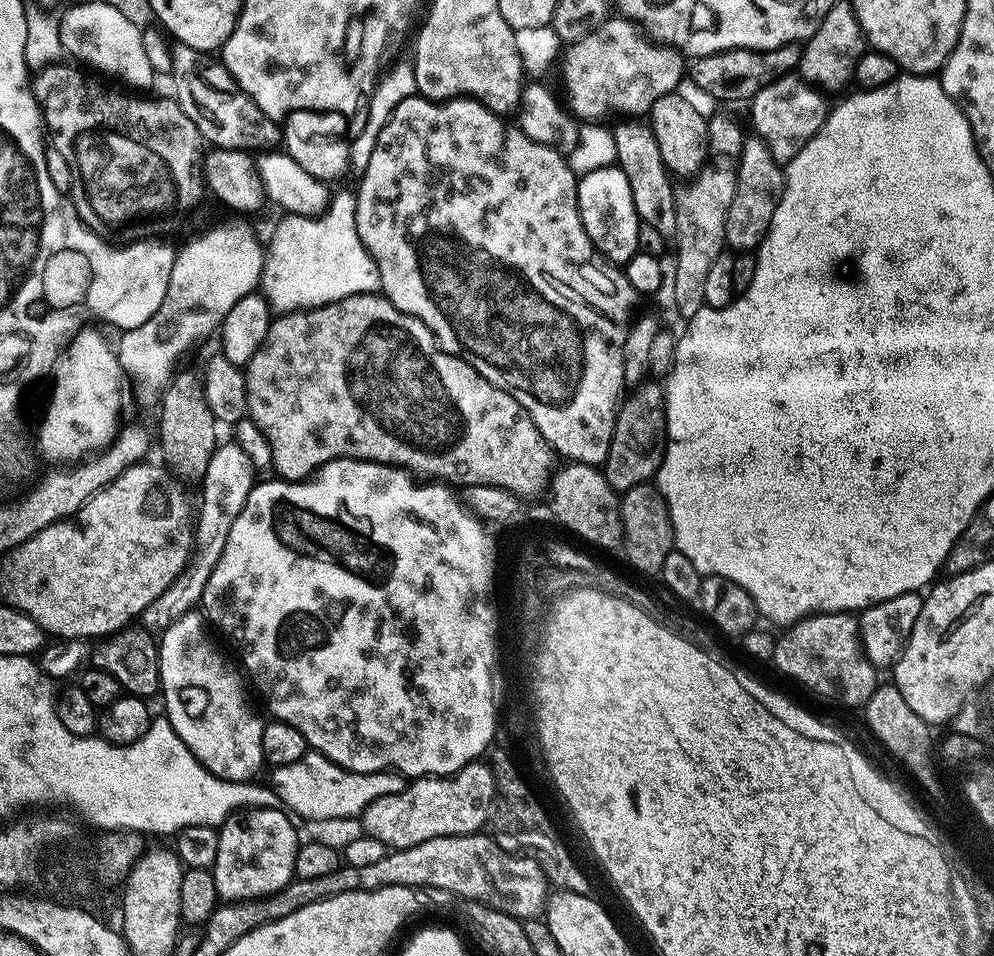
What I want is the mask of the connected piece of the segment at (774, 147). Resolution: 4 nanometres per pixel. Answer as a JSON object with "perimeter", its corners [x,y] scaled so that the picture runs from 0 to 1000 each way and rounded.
{"perimeter":[[[794,77],[775,86],[757,101],[757,134],[761,137],[758,139],[769,147],[781,172],[792,174],[799,161],[803,161],[803,157],[807,157],[807,153],[811,153],[811,149],[815,149],[815,144],[823,140],[835,116],[835,109],[828,104],[832,105],[801,77]]]}

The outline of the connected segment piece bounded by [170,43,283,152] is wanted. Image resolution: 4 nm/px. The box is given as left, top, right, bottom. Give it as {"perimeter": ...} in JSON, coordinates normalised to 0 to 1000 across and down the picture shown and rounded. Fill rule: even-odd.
{"perimeter":[[[178,45],[173,53],[173,74],[171,82],[175,84],[176,104],[184,113],[206,145],[214,154],[223,156],[239,156],[241,158],[267,159],[281,156],[285,150],[285,133],[272,122],[255,105],[238,90],[233,78],[222,66],[217,65],[214,58],[195,52],[186,46]]]}

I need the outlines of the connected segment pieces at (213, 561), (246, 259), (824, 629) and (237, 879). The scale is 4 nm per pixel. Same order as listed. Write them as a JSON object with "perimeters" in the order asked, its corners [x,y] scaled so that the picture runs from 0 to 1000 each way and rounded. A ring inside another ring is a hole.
{"perimeters":[[[[235,462],[218,463],[203,503],[205,512],[201,515],[201,537],[195,540],[195,572],[189,583],[189,591],[166,619],[159,621],[159,626],[147,634],[143,653],[148,660],[164,663],[172,653],[179,651],[179,646],[194,639],[204,629],[207,609],[211,609],[211,600],[215,600],[219,584],[223,584],[227,563],[231,563],[231,550],[235,550],[235,542],[243,538],[243,529],[247,529],[247,521],[256,509],[254,497],[256,491],[252,479],[247,479],[247,473],[241,467]]],[[[221,234],[218,238],[209,238],[202,247],[197,247],[184,260],[178,263],[177,273],[171,282],[171,299],[167,303],[167,312],[163,312],[163,320],[150,335],[140,336],[130,347],[121,351],[121,360],[116,361],[117,372],[126,394],[131,399],[137,418],[145,427],[156,428],[165,416],[165,410],[173,401],[173,394],[179,388],[177,380],[181,371],[192,362],[196,356],[218,346],[221,338],[231,328],[231,320],[239,316],[239,312],[253,310],[259,304],[262,290],[266,288],[265,254],[258,252],[258,247],[245,234]]],[[[827,640],[802,649],[788,658],[781,669],[776,694],[789,707],[802,711],[829,732],[864,742],[872,736],[883,718],[883,700],[869,686],[865,677],[865,655],[860,643],[851,640]]],[[[246,845],[227,855],[219,866],[218,897],[211,909],[222,942],[259,941],[284,931],[294,922],[298,916],[296,902],[304,882],[294,861],[295,855],[281,845]]]]}

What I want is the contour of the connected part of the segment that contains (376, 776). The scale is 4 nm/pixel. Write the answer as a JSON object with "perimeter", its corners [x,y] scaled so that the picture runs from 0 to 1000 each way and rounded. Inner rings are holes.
{"perimeter":[[[311,785],[300,797],[283,799],[273,806],[274,827],[280,831],[280,835],[284,835],[286,845],[295,855],[303,854],[306,858],[346,858],[349,854],[361,855],[376,835],[393,828],[403,828],[408,819],[407,813],[397,805],[353,808],[351,803],[340,801],[317,785]]]}

